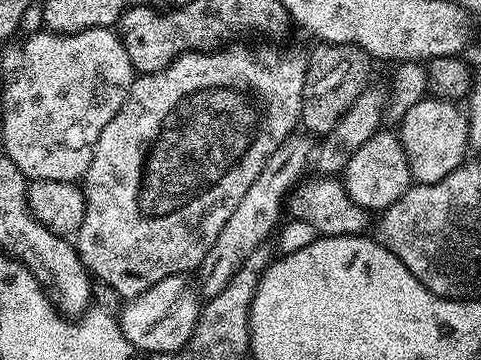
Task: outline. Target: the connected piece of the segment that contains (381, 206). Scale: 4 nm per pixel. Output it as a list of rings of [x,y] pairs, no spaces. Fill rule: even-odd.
[[[381,129],[377,131],[374,137],[370,137],[365,145],[362,145],[354,156],[350,157],[350,161],[347,162],[342,172],[342,182],[350,199],[370,213],[383,213],[387,207],[394,205],[394,201],[398,201],[402,197],[402,193],[406,193],[414,183],[399,134],[395,130]]]

